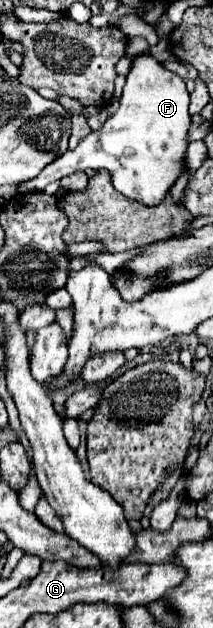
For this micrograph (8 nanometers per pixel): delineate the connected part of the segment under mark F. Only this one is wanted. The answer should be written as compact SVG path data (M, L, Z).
M150 54L134 58L118 110L106 118L102 128L92 130L88 136L84 136L76 150L68 150L62 154L62 158L58 158L58 162L46 166L40 176L22 182L16 194L42 192L46 184L58 182L62 176L88 168L104 168L110 172L110 180L120 194L144 206L158 206L176 184L180 174L186 170L186 150L190 144L188 102L190 98L186 84L180 76L162 68L162 64L156 62Z

